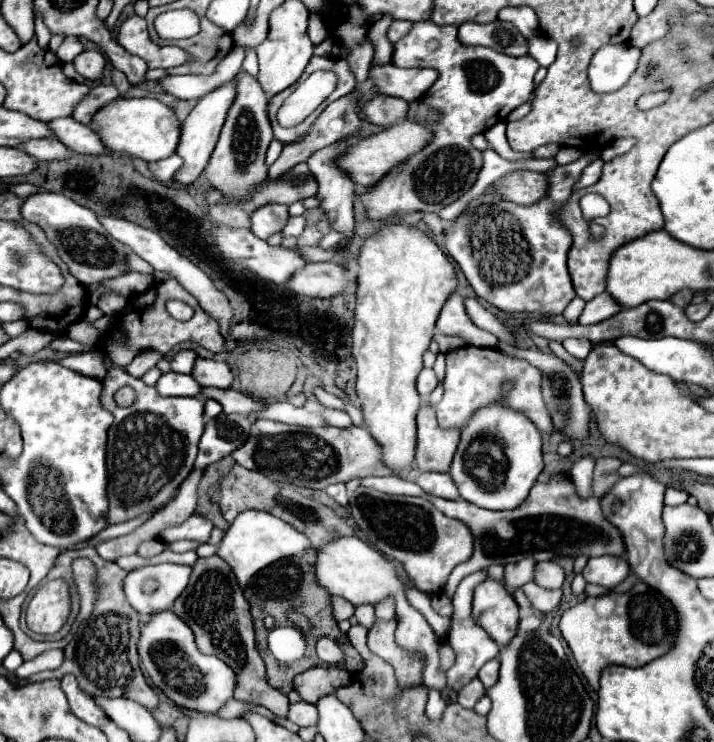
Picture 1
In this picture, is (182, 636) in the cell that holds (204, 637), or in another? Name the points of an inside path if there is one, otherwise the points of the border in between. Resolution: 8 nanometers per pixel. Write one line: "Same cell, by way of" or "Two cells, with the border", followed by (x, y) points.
Two cells, with the border (171, 609), (191, 628), (197, 648), (206, 655), (217, 656), (235, 673), (234, 697)

